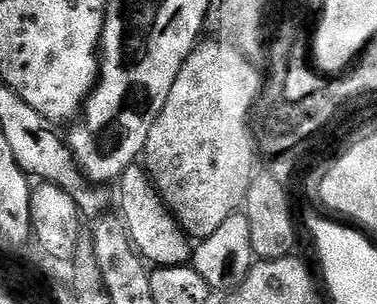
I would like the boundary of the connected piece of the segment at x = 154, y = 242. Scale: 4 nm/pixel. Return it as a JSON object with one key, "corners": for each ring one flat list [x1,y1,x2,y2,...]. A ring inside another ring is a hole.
{"corners":[[139,163,131,164,121,174,118,187,120,187,119,215,128,220,132,219,136,224,144,224,143,255,148,258,152,256,153,265,156,266,188,264,194,251,193,241,182,231,172,211,160,199,156,185,148,176,148,169]]}

